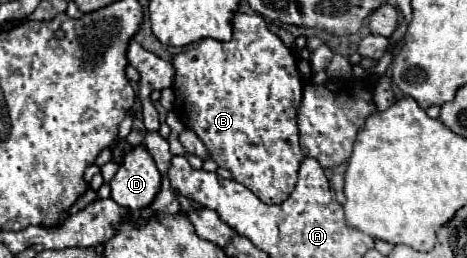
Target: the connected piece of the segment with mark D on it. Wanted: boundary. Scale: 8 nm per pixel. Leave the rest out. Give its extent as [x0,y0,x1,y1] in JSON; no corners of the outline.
[111,146,161,210]

